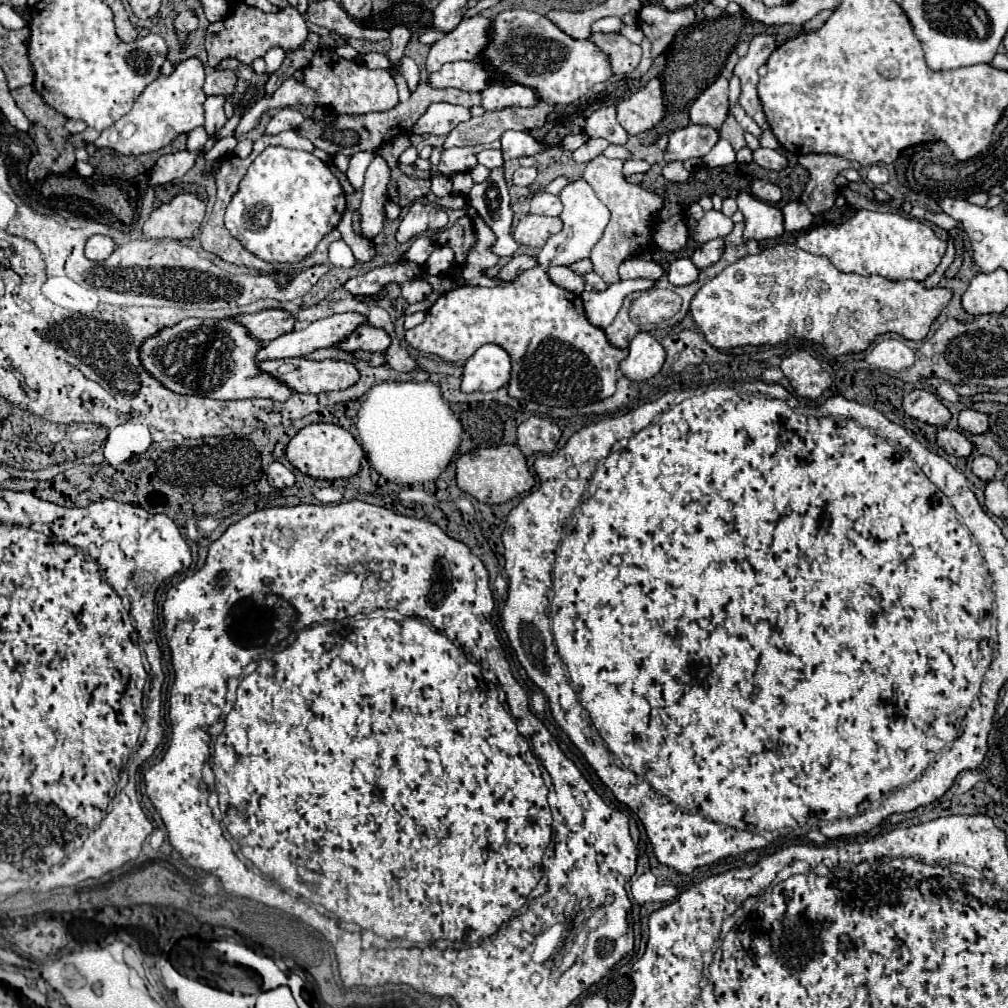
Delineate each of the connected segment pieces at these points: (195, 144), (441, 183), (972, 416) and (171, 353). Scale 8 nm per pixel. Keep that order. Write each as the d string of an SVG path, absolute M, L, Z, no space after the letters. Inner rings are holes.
M198 127L194 131L188 133L188 141L186 141L186 151L198 151L202 149L202 145L206 143L208 135L206 135L206 129L204 127Z
M436 175L432 179L432 191L438 195L438 197L446 197L452 193L452 179L446 177L446 175Z
M964 409L964 411L960 413L958 425L960 425L960 429L966 431L966 433L982 435L982 433L988 431L988 415L978 413L978 411L972 411L972 409Z
M184 319L172 327L160 329L154 337L144 339L138 351L142 367L174 393L202 395L218 401L252 397L286 401L292 389L286 389L286 385L274 381L268 373L262 373L254 361L258 345L262 343L250 341L246 329L234 325L230 319Z

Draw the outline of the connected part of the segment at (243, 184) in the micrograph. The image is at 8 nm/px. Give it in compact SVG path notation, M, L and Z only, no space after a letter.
M266 147L252 161L244 179L240 181L238 191L232 195L224 213L224 223L226 223L226 229L250 253L254 253L262 261L298 263L304 257L312 255L318 241L338 225L344 209L346 209L346 195L326 163L322 163L318 157L306 151L296 151L286 147Z

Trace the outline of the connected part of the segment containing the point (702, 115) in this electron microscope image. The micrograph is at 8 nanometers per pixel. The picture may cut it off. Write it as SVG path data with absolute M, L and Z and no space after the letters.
M718 77L690 107L690 121L694 125L720 127L728 115L728 79Z

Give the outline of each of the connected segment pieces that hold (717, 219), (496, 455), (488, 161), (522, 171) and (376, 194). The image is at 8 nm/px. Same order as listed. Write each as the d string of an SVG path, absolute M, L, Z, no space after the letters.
M712 209L712 211L708 211L708 213L694 225L694 229L690 231L690 235L692 235L692 239L694 239L698 245L702 245L702 243L706 243L706 241L710 241L710 239L726 237L732 227L734 227L734 223L732 223L730 217L726 217L726 215L722 215L720 211L714 211L714 209Z
M516 445L484 447L464 453L456 459L456 483L458 487L486 505L500 505L532 489L534 477L526 467L526 457Z
M486 149L478 155L478 163L486 165L488 169L496 169L496 167L502 167L504 165L504 159L502 159L502 151L496 151L496 149Z
M520 167L512 175L512 183L518 185L518 187L528 187L528 185L534 183L534 179L536 179L536 169L534 167Z
M374 157L370 163L360 201L360 235L366 239L376 237L384 227L384 203L388 199L386 185L390 179L390 169L382 157Z

